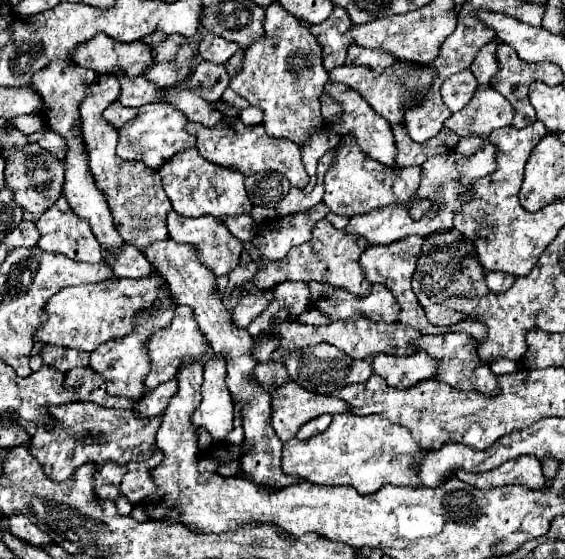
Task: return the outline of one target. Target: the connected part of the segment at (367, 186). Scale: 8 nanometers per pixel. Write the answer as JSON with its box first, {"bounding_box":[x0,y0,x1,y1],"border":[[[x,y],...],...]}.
{"bounding_box":[324,136,434,218],"border":[[[344,136],[340,150],[336,152],[336,162],[332,168],[326,172],[326,182],[324,182],[324,204],[338,216],[354,216],[354,214],[366,214],[374,208],[382,206],[404,206],[408,208],[412,218],[424,216],[428,208],[434,204],[430,200],[422,200],[418,196],[418,186],[422,180],[422,168],[412,166],[412,168],[384,168],[384,164],[368,158],[360,146],[350,138]]]}

